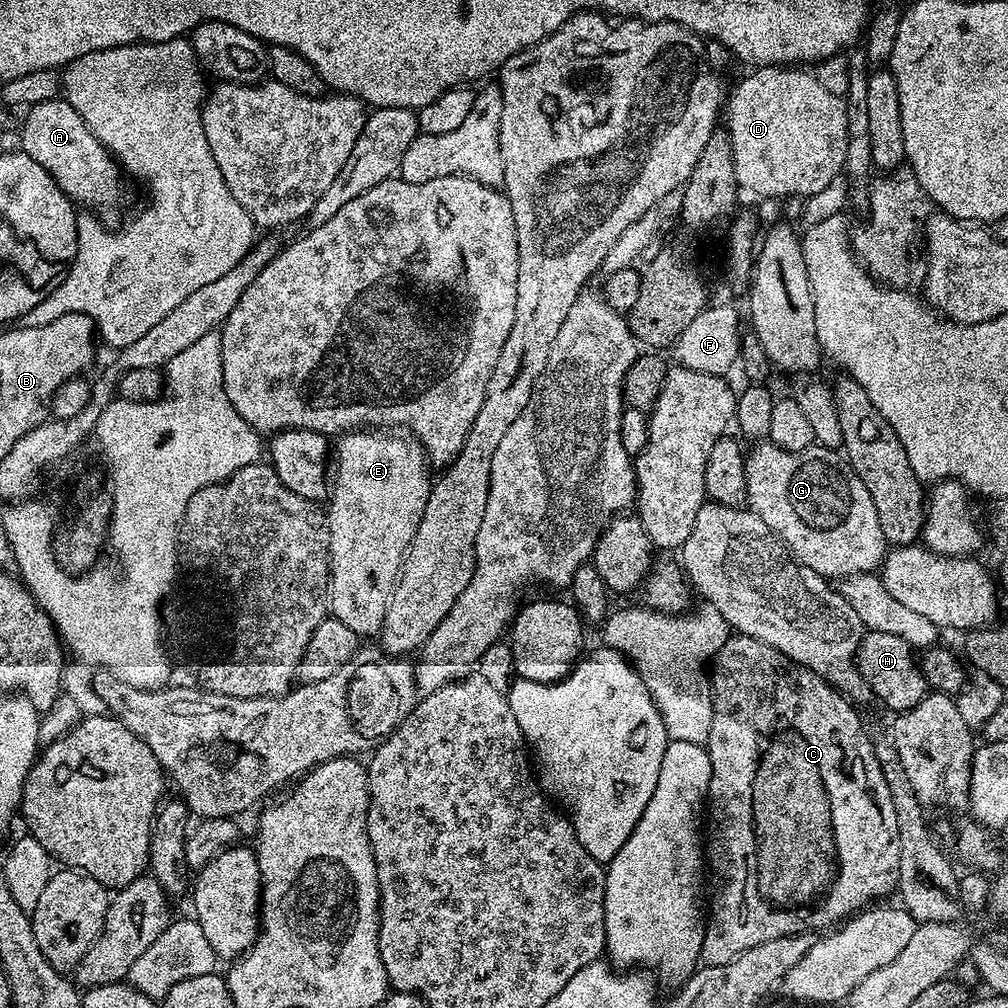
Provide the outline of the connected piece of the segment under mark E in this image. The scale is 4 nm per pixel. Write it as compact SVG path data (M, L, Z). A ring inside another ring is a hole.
M348 430L339 437L340 440L334 444L334 464L336 460L336 485L331 485L330 499L327 501L328 512L326 508L326 543L328 546L328 602L330 612L335 619L346 622L350 630L354 630L357 637L364 636L375 637L380 631L382 622L386 618L386 606L392 597L392 588L396 584L396 577L400 575L400 566L404 562L404 553L407 552L414 534L418 530L418 522L422 522L422 514L426 510L426 502L430 491L430 479L428 480L428 471L430 465L424 455L424 450L420 446L419 440L404 436L392 436L388 430L364 430L368 432L352 432Z

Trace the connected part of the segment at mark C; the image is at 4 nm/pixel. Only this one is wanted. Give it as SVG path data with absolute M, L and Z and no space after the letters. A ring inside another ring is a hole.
M739 634L729 635L728 641L716 651L716 655L710 664L710 683L712 686L712 709L714 718L710 722L710 738L707 742L707 750L710 754L710 786L708 787L708 799L706 801L706 816L712 819L712 829L706 832L706 868L710 873L710 900L712 896L712 913L709 911L706 916L704 926L704 941L700 951L701 961L705 965L725 964L730 962L734 957L741 956L746 950L758 946L762 942L770 942L774 938L783 936L797 936L800 932L809 934L819 933L821 930L831 929L841 922L847 921L853 914L859 913L865 906L871 905L879 896L888 896L897 891L898 888L898 814L894 814L894 798L890 798L890 786L886 786L886 778L882 778L882 766L878 766L878 758L874 754L874 745L870 732L864 729L864 724L860 721L860 716L855 712L853 701L849 700L842 692L837 692L832 685L827 684L818 674L814 674L810 669L795 664L790 658L786 658L774 646L762 642L758 638L741 636Z

